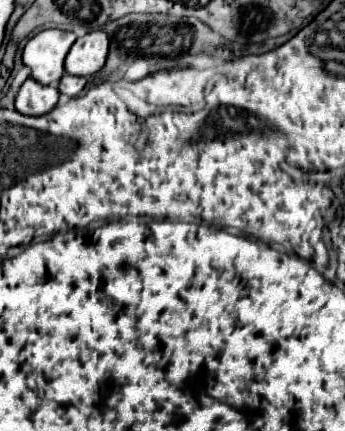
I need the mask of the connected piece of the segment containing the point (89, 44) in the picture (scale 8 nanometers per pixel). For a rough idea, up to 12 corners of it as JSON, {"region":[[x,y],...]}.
{"region":[[106,32],[78,38],[66,56],[66,72],[88,78],[104,66]]}

